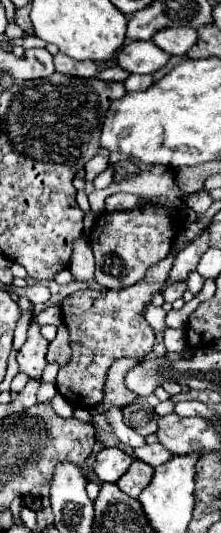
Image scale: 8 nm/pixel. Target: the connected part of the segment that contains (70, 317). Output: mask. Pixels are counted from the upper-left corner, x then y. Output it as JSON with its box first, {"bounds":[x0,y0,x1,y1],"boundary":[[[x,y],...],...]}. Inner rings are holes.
{"bounds":[56,248,174,406],"boundary":[[[174,248],[172,252],[150,268],[146,278],[130,288],[122,290],[82,290],[66,296],[60,300],[62,318],[70,328],[70,346],[72,346],[72,360],[58,372],[56,388],[58,392],[72,402],[72,406],[96,406],[102,400],[102,388],[106,380],[106,372],[114,360],[132,356],[144,358],[154,346],[154,330],[144,318],[144,308],[152,302],[156,292],[162,292],[166,286],[166,278],[170,274],[170,266],[174,262]]]}

